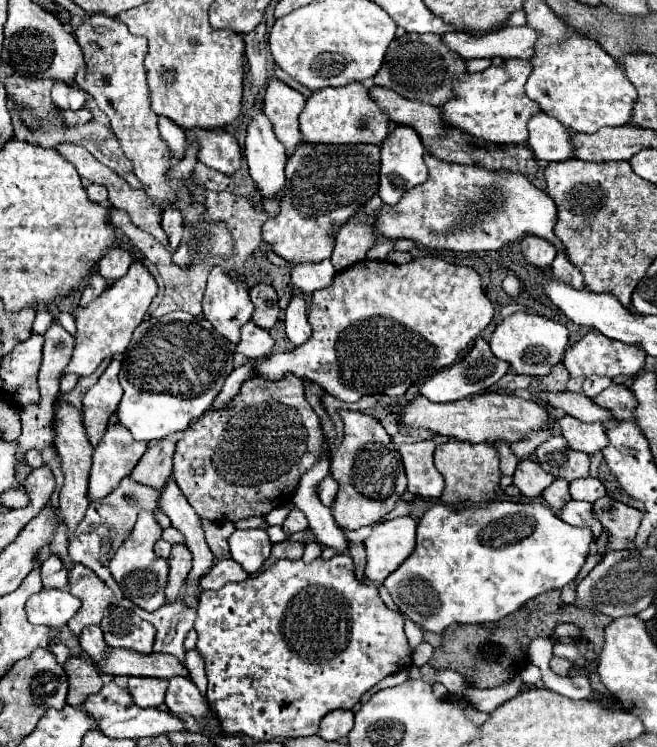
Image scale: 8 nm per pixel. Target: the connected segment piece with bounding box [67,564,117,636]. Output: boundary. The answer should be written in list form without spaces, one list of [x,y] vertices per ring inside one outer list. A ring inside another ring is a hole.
[[[75,564],[75,568],[69,572],[69,592],[81,600],[79,612],[67,622],[69,630],[79,636],[85,626],[99,624],[101,618],[105,618],[113,606],[117,606],[115,594],[93,574],[93,570]]]

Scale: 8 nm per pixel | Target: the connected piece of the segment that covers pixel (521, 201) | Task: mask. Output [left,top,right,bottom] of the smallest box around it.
[375,154,565,252]

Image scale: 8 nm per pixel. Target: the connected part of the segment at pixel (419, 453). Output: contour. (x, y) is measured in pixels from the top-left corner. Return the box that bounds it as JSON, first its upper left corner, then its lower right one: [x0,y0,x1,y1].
[399,440,443,498]

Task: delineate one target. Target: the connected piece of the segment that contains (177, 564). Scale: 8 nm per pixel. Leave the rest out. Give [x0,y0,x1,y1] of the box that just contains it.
[165,544,191,602]

